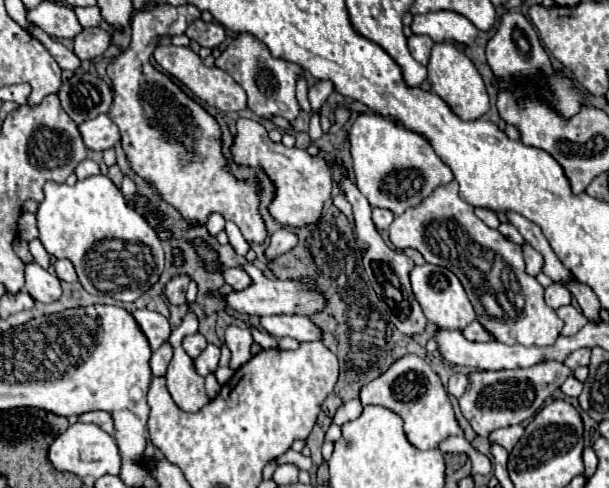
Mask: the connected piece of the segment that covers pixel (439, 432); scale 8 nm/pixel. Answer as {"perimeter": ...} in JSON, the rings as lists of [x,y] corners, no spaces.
{"perimeter":[[[405,356],[399,358],[385,374],[369,382],[361,388],[361,402],[363,406],[383,406],[393,410],[403,418],[403,430],[407,440],[419,450],[437,448],[441,440],[447,436],[463,436],[459,422],[455,420],[451,400],[439,380],[439,376],[431,370],[431,366],[419,356]]]}

